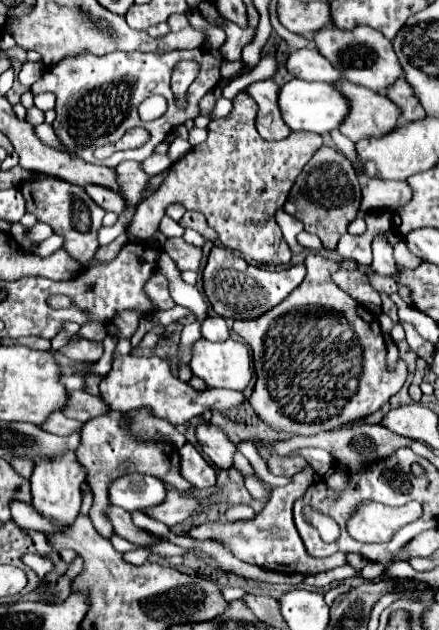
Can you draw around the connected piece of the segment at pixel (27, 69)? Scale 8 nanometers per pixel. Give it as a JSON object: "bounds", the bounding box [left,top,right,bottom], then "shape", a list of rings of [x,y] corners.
{"bounds":[18,62,43,89],"shape":[[[26,62],[18,75],[19,82],[30,89],[30,87],[41,77],[43,73],[42,64],[39,62]]]}

